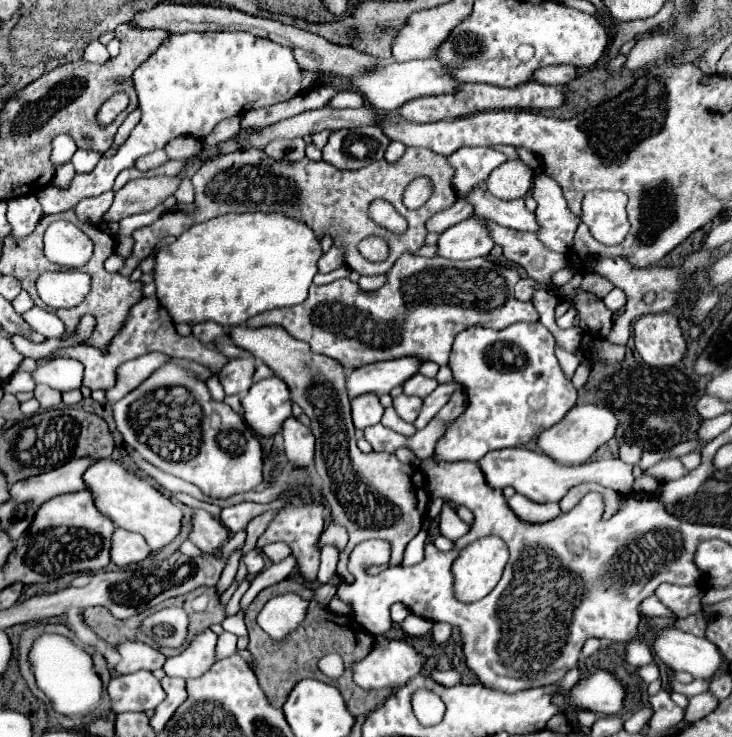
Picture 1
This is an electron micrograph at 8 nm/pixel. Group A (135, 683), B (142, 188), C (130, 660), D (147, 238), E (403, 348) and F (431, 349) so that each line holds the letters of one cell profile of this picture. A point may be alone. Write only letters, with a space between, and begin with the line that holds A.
A
B
C
D
E F

